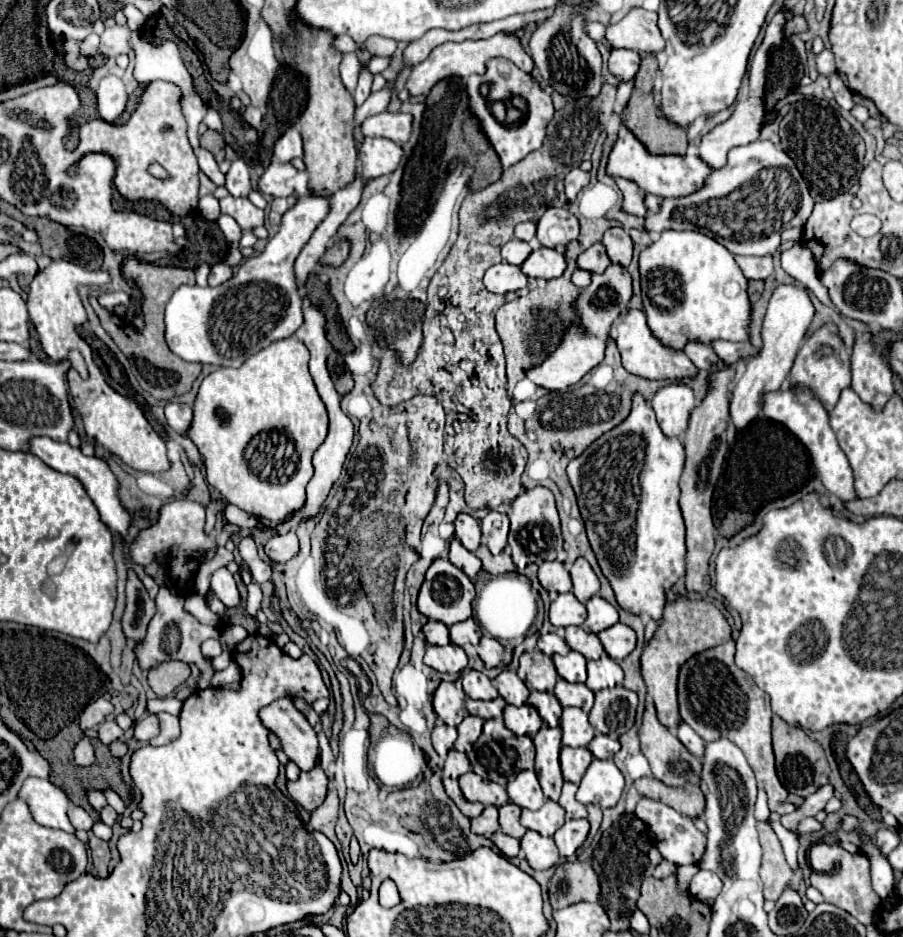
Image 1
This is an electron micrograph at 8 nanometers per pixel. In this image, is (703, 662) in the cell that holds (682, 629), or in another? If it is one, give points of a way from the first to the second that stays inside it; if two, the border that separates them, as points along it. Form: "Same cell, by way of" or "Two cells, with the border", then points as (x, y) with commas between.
Two cells, with the border (681, 721), (677, 684), (682, 665), (694, 655), (727, 643), (731, 638)

